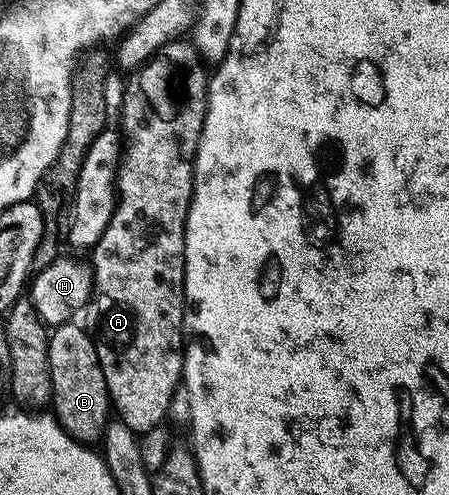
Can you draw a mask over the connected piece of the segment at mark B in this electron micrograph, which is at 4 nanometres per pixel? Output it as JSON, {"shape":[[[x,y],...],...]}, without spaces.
{"shape":[[[68,321],[49,331],[50,343],[46,355],[52,380],[52,414],[59,427],[75,443],[94,444],[105,435],[106,423],[112,418],[112,407],[96,342],[85,325],[77,324],[77,321]]]}

